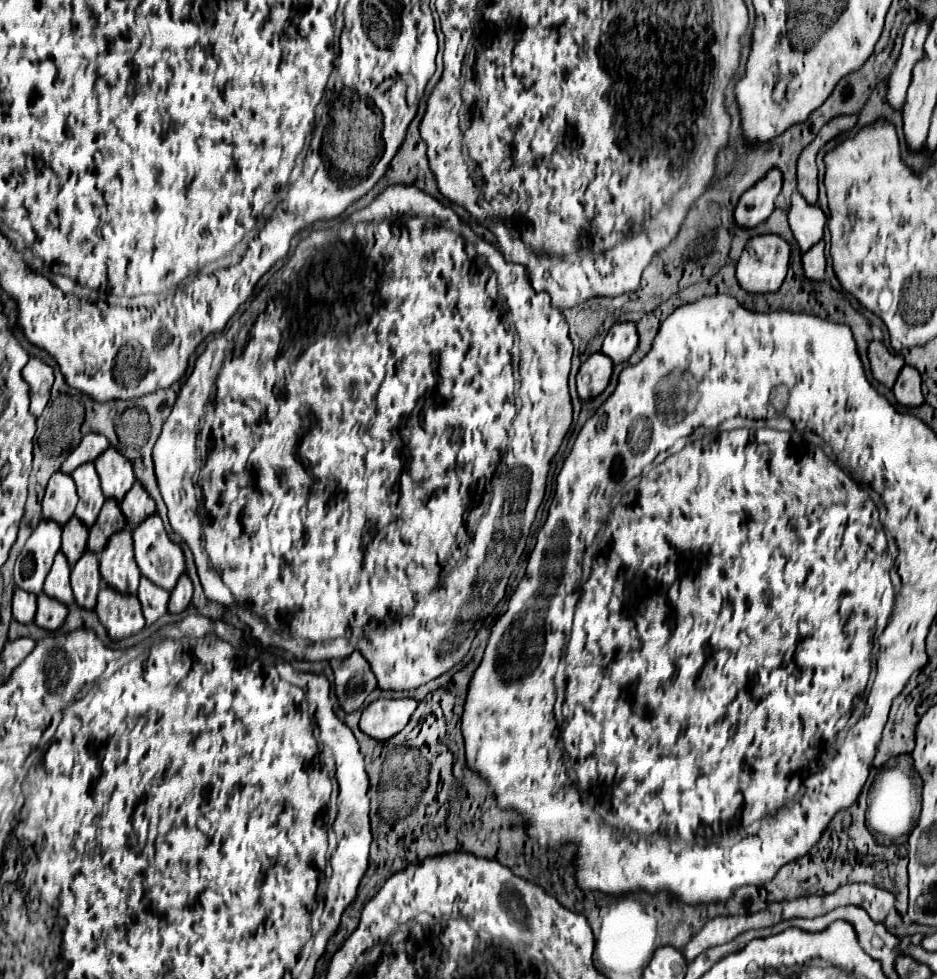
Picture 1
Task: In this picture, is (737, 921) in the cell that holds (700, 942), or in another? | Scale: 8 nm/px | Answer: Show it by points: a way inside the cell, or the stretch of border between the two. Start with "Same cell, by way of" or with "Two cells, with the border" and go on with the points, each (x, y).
Same cell, by way of (724, 925)

